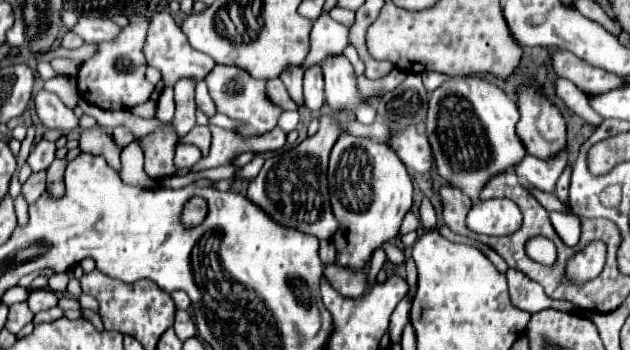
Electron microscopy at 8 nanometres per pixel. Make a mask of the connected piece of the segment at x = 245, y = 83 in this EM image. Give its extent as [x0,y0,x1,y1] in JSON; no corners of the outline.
[206,65,282,135]

